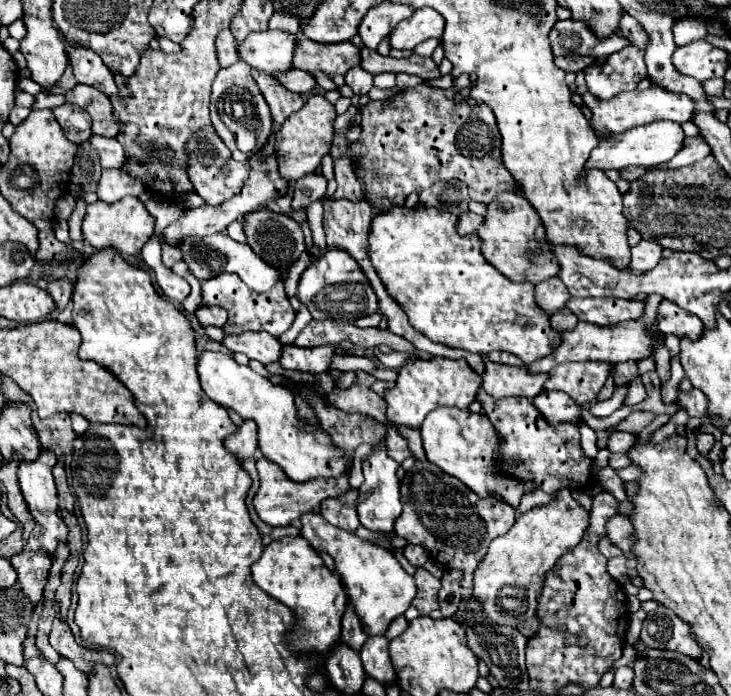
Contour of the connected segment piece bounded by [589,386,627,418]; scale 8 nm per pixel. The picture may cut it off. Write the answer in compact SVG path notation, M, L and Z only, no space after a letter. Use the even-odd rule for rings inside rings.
M619 386L619 388L615 388L615 394L613 394L609 400L591 404L591 406L589 406L589 412L591 412L593 416L597 416L597 418L605 418L605 416L613 414L617 408L621 408L625 396L627 396L627 386Z

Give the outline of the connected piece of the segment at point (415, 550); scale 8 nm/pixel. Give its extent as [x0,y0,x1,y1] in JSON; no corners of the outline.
[403,544,429,566]

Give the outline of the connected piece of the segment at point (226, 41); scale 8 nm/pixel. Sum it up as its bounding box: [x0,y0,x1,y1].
[215,28,239,68]

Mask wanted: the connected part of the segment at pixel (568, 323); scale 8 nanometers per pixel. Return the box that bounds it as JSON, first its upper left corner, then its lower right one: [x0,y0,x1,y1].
[551,308,577,332]

